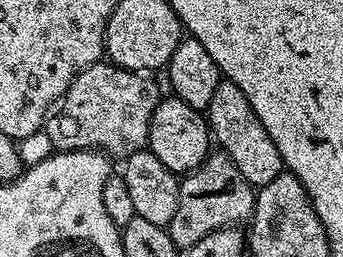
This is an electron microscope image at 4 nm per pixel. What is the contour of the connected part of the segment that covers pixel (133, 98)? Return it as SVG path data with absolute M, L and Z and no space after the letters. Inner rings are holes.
M108 60L96 62L83 72L79 72L79 76L75 76L71 88L67 88L65 97L61 99L55 113L43 127L44 133L51 136L54 151L99 150L110 156L118 154L118 159L124 160L130 154L146 149L149 145L151 116L159 101L157 86L149 78L152 77L136 70L124 70Z

